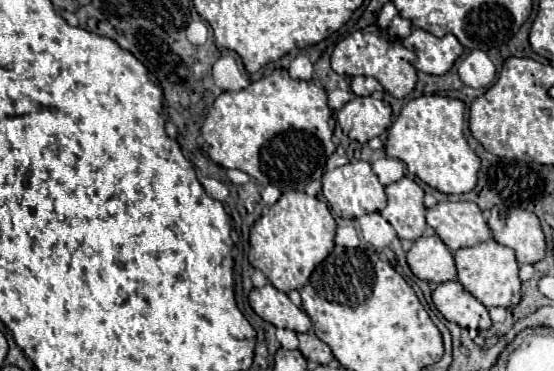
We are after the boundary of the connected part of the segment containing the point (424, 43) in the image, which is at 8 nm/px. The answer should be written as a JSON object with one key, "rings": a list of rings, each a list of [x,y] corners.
{"rings":[[[413,29],[409,37],[403,39],[403,45],[415,51],[415,69],[429,75],[443,75],[451,69],[455,59],[463,53],[463,45],[455,35],[435,37],[425,29]]]}

